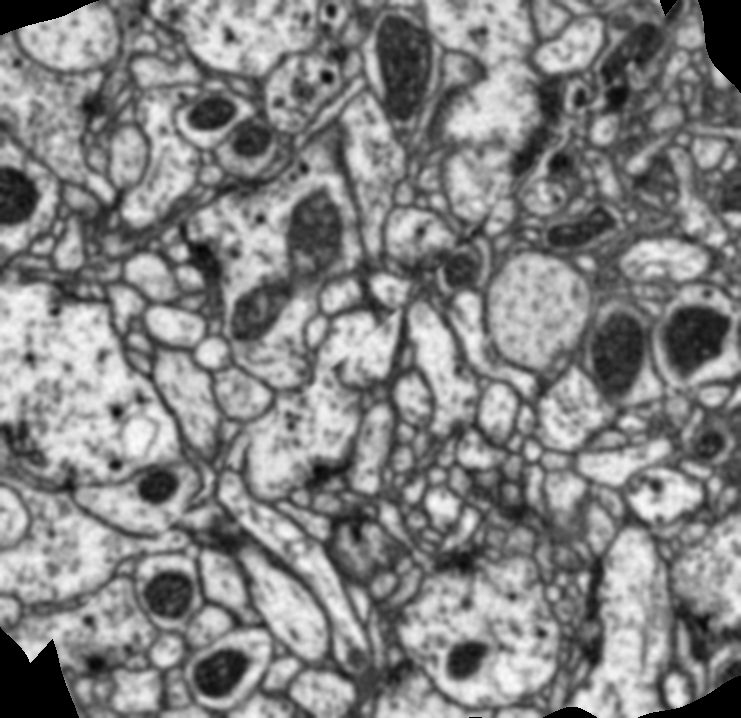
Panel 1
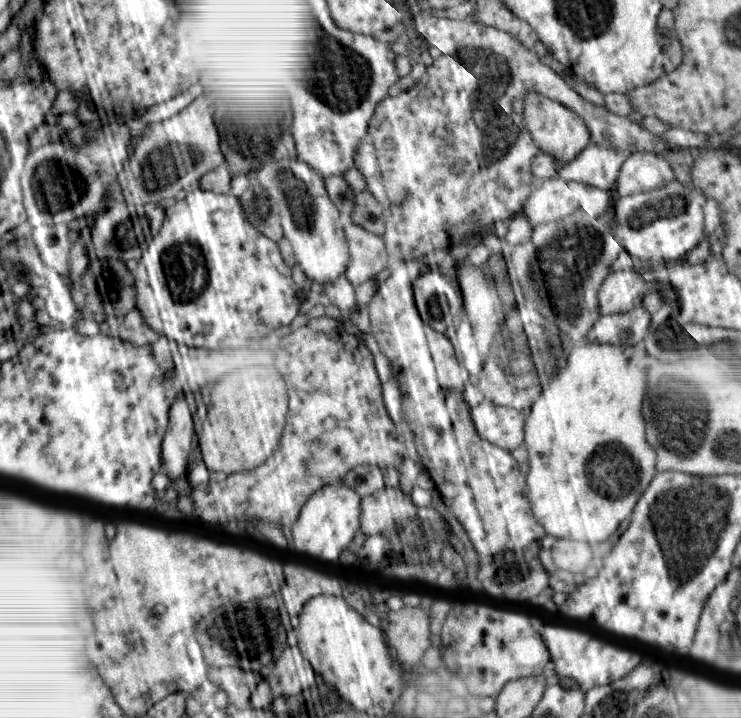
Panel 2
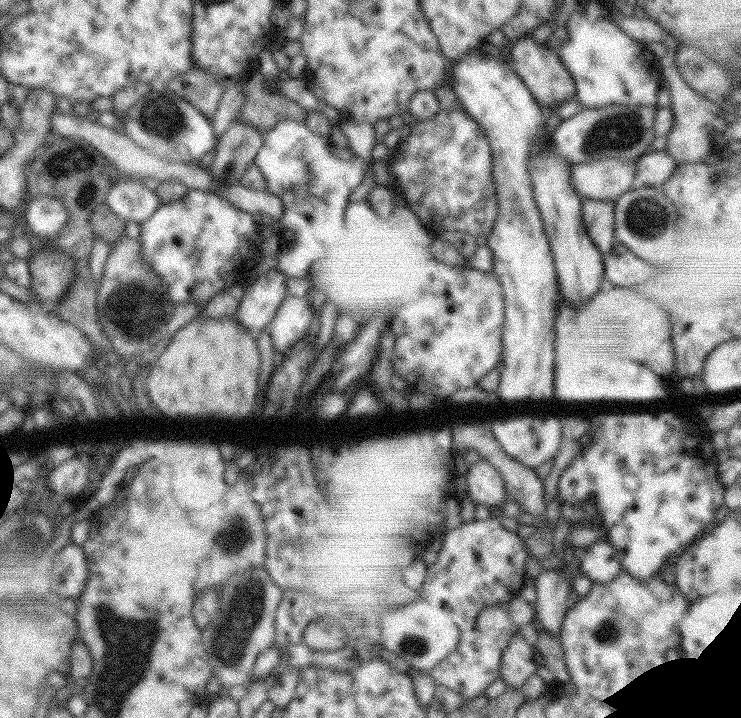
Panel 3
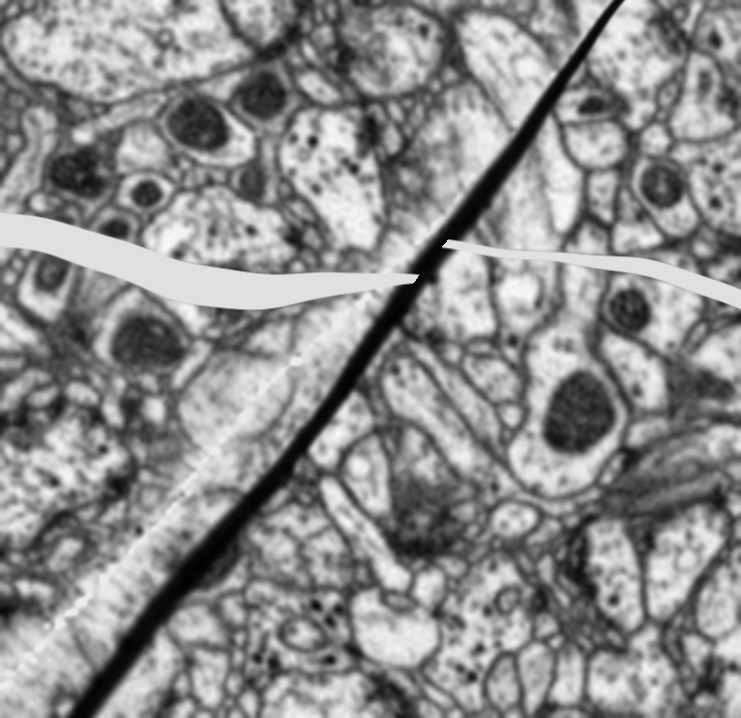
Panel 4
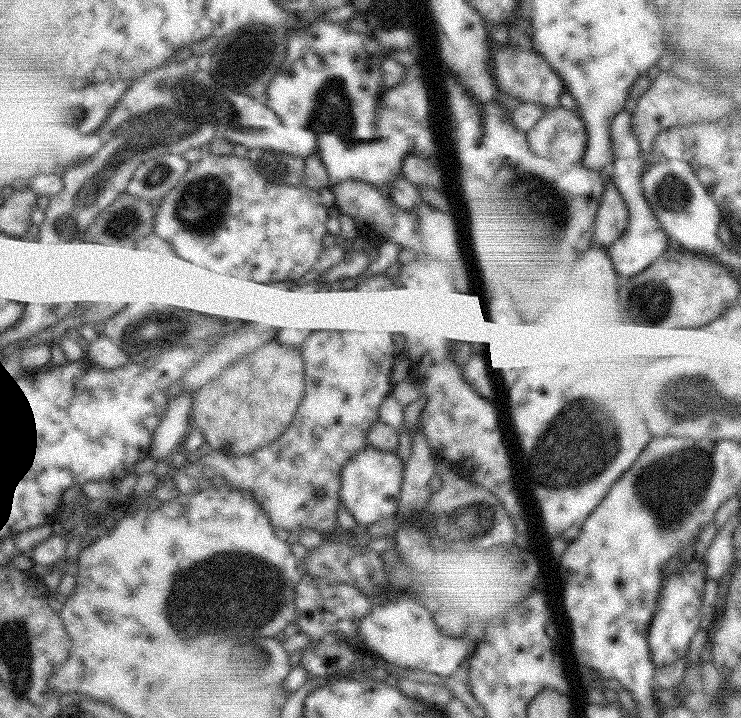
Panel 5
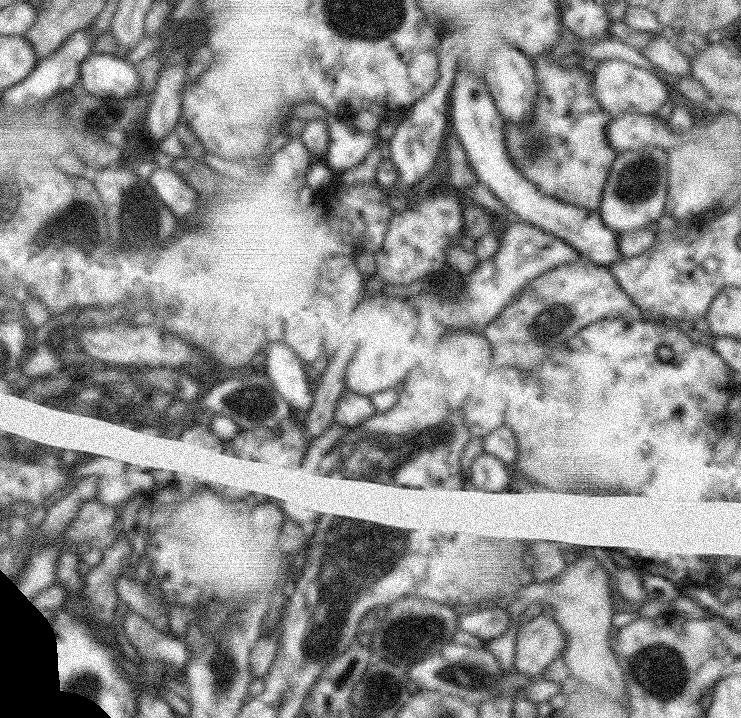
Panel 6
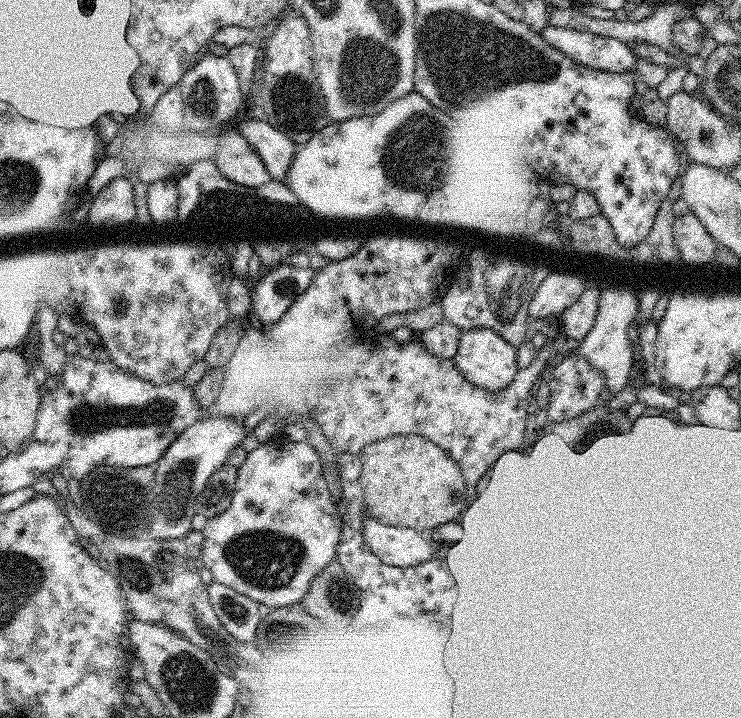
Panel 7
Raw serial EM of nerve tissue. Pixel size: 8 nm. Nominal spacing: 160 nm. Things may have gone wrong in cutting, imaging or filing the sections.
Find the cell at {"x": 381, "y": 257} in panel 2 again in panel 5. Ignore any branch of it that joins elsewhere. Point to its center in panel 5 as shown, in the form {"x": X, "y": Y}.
{"x": 378, "y": 217}

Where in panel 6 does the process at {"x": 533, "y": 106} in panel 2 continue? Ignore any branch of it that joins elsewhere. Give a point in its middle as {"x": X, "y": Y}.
{"x": 531, "y": 21}

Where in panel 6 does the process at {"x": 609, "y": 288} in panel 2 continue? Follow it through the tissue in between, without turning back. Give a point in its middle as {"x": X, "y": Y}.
{"x": 563, "y": 147}

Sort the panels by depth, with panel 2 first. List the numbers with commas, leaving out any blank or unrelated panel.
2, 7, 5, 4, 3, 1, 6

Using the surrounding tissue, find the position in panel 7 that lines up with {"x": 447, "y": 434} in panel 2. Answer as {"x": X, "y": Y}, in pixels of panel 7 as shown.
{"x": 407, "y": 258}

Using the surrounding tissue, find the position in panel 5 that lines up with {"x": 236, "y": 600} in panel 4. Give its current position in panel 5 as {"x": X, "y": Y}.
{"x": 275, "y": 629}

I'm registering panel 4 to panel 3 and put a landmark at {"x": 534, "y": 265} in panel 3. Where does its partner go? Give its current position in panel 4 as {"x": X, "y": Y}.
{"x": 533, "y": 225}

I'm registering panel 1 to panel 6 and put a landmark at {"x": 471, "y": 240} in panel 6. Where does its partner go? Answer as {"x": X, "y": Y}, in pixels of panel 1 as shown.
{"x": 307, "y": 494}

